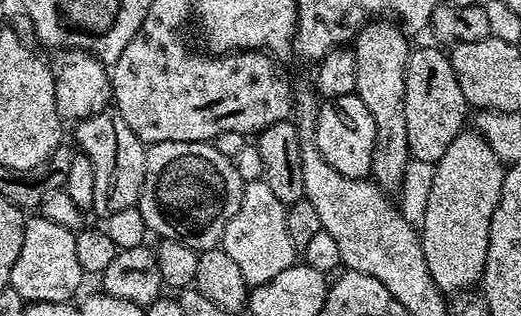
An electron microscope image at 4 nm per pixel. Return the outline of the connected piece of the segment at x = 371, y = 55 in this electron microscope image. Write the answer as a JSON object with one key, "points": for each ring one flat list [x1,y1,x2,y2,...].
{"points":[[364,24,353,38,353,52,356,59,355,93,369,107,375,124,375,150,370,176,384,191,398,190,403,183,403,172,411,157,411,148,405,131,405,79,407,60,412,55,408,34,398,24,390,29,373,29]]}

